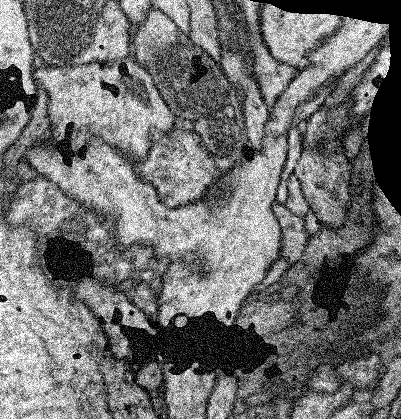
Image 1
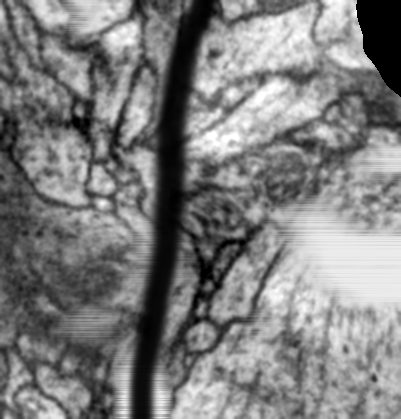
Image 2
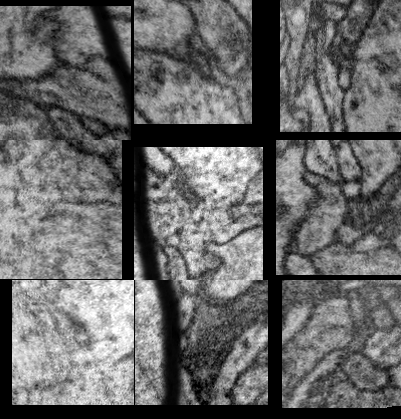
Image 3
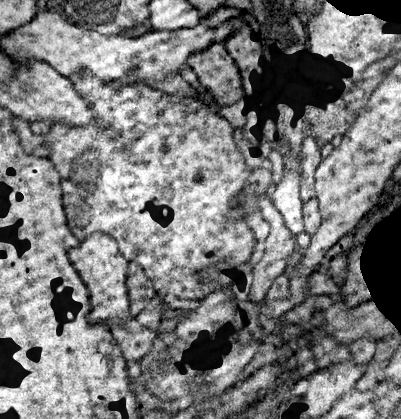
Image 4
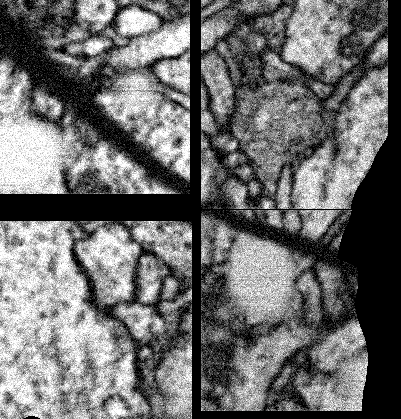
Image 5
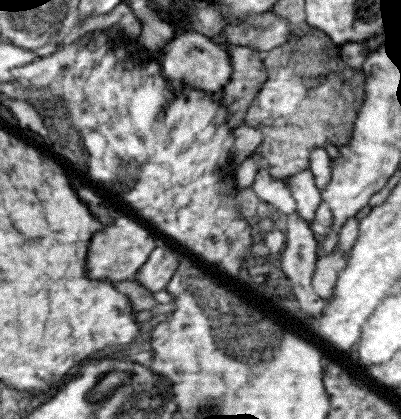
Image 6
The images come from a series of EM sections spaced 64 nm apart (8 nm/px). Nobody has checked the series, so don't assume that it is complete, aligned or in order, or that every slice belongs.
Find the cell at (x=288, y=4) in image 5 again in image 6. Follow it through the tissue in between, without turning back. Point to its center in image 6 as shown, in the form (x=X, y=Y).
(x=307, y=95)

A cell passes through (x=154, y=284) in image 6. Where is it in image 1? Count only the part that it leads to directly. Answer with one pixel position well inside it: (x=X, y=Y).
(x=141, y=295)

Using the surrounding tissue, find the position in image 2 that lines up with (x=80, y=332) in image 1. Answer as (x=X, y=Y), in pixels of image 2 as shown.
(x=280, y=287)

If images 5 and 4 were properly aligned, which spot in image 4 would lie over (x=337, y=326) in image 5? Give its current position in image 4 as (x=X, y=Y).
(x=326, y=363)

